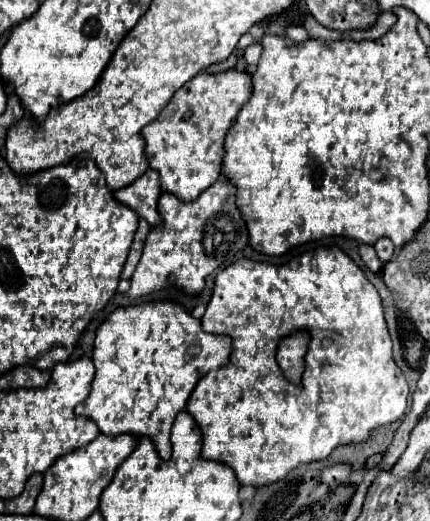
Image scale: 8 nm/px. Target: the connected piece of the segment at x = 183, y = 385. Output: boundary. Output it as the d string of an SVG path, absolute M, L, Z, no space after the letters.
M152 301L138 307L116 309L96 331L92 361L96 365L96 375L92 381L92 391L84 403L76 407L76 413L92 419L100 433L104 435L136 435L150 437L160 459L170 459L170 429L176 415L186 407L186 401L196 387L196 383L212 369L226 367L230 361L232 341L222 335L208 335L202 331L200 321L194 319L184 307L172 301Z

